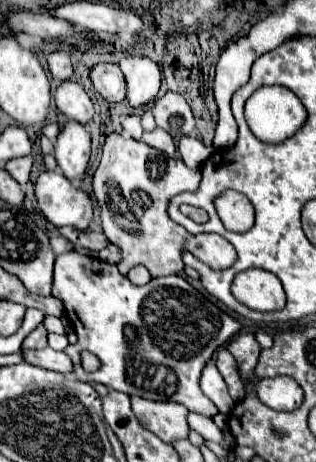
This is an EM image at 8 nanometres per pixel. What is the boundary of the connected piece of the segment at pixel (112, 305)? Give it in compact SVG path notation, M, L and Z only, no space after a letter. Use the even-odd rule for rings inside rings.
M70 251L56 257L52 297L62 301L66 317L78 335L78 343L66 349L72 361L76 361L74 375L78 381L96 381L108 389L152 401L174 401L206 417L218 413L216 405L202 393L198 381L202 367L242 325L228 313L218 313L218 307L184 277L180 297L180 275L156 277L138 287L126 275L120 275L116 265ZM180 299L182 315L196 315L200 319L200 345L206 345L203 349L196 345L196 319L184 319L180 315ZM82 351L90 351L100 359L98 371L86 373L82 369Z

